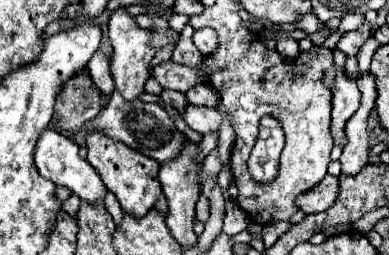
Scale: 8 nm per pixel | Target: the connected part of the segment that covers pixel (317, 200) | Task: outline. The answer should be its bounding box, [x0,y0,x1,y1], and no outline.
[298,174,340,214]

